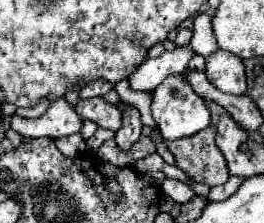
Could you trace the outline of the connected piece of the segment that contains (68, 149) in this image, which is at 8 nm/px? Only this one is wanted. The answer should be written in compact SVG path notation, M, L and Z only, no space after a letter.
M72 134L68 138L60 138L60 140L56 140L56 146L64 156L76 156L86 150L86 142L84 142L82 134Z

